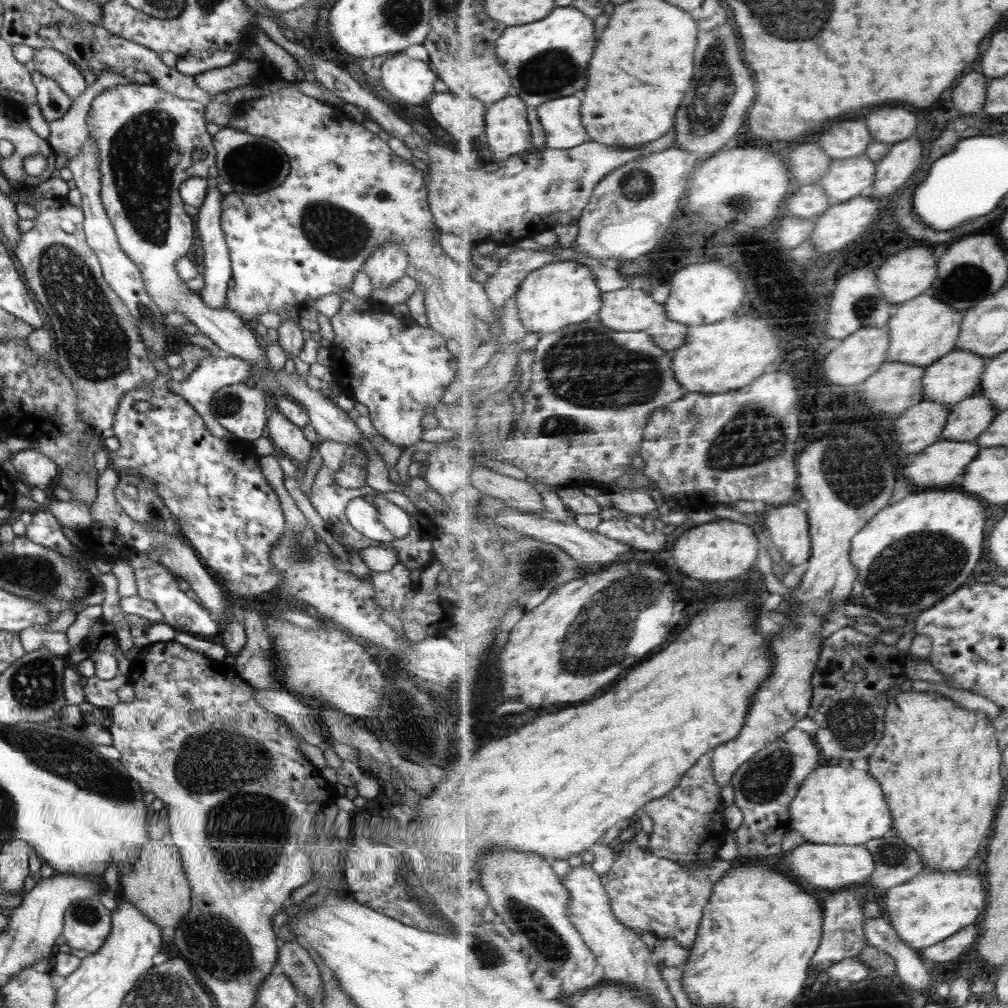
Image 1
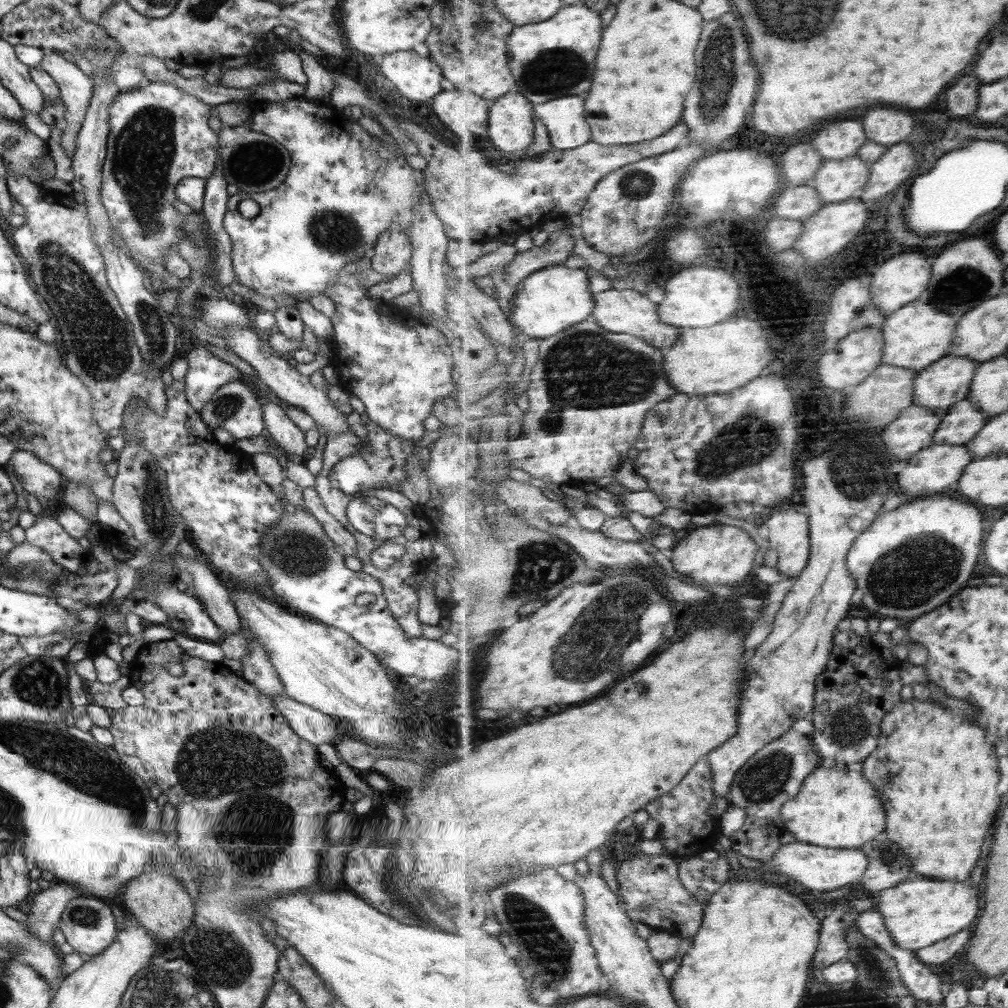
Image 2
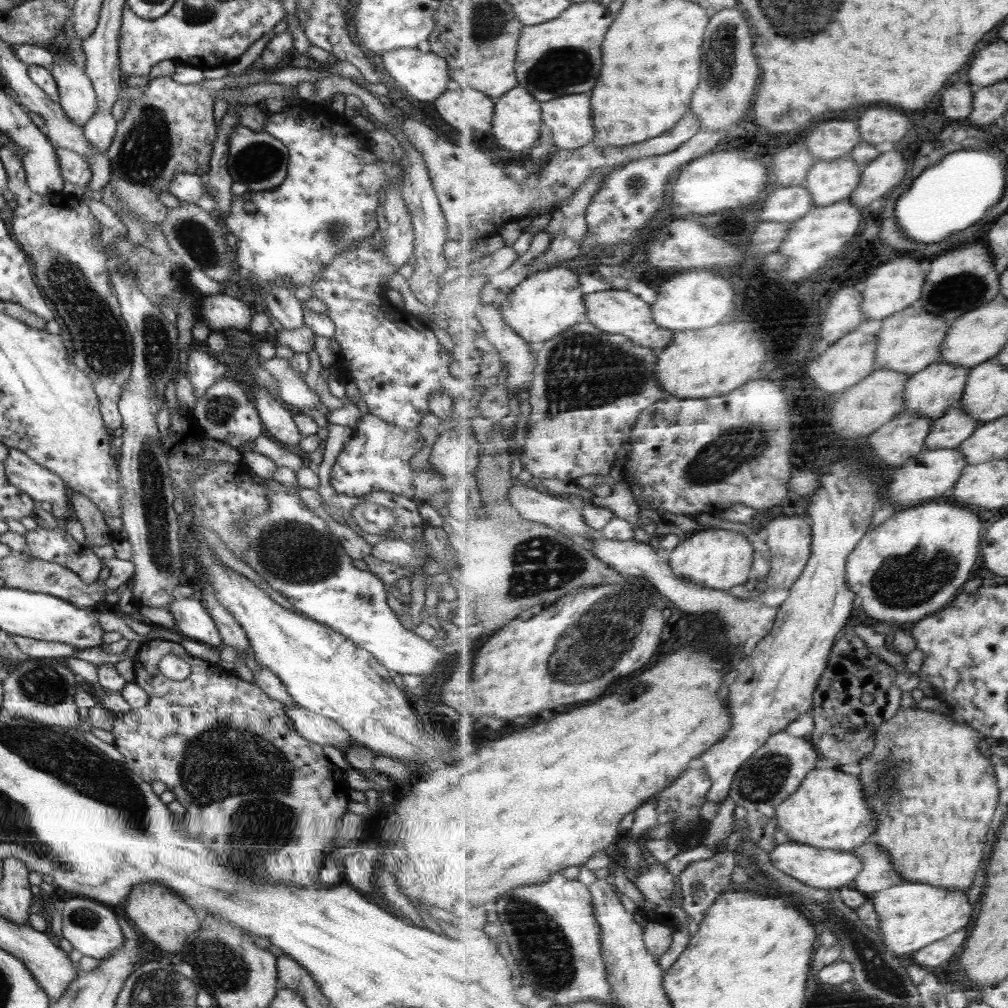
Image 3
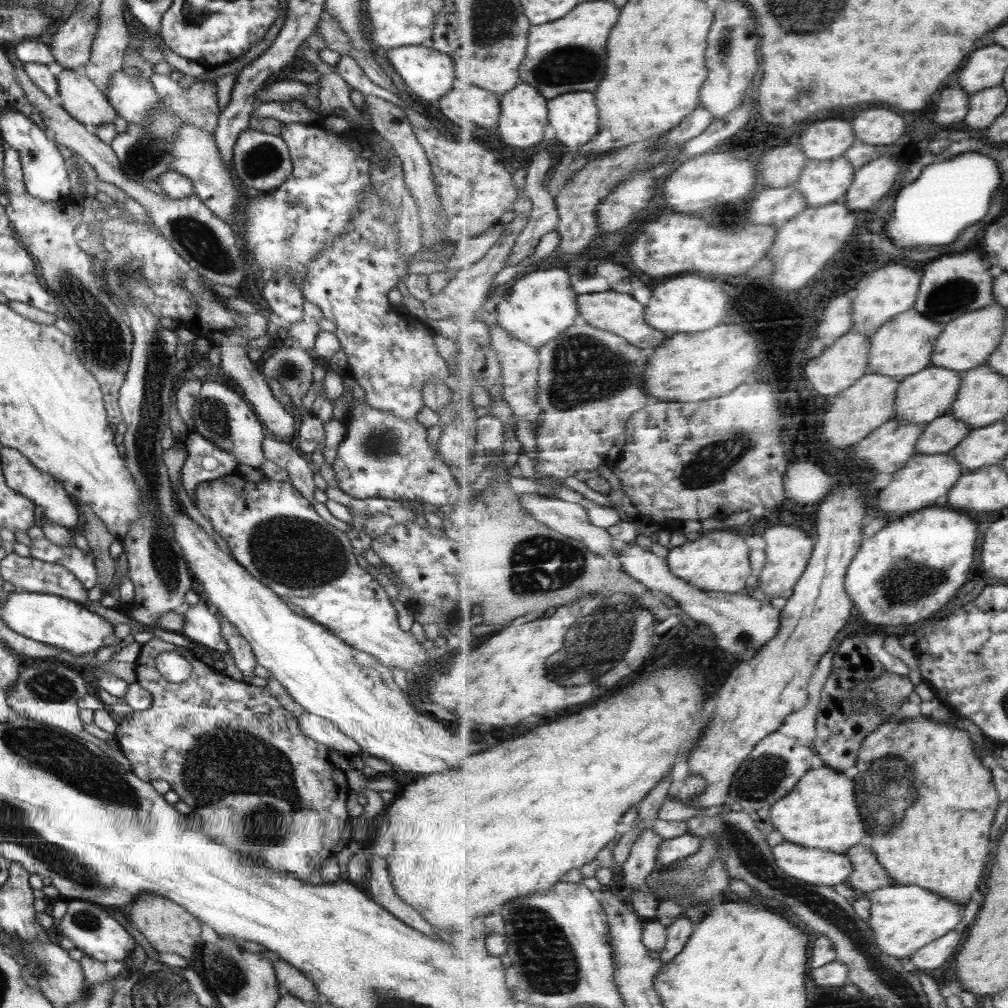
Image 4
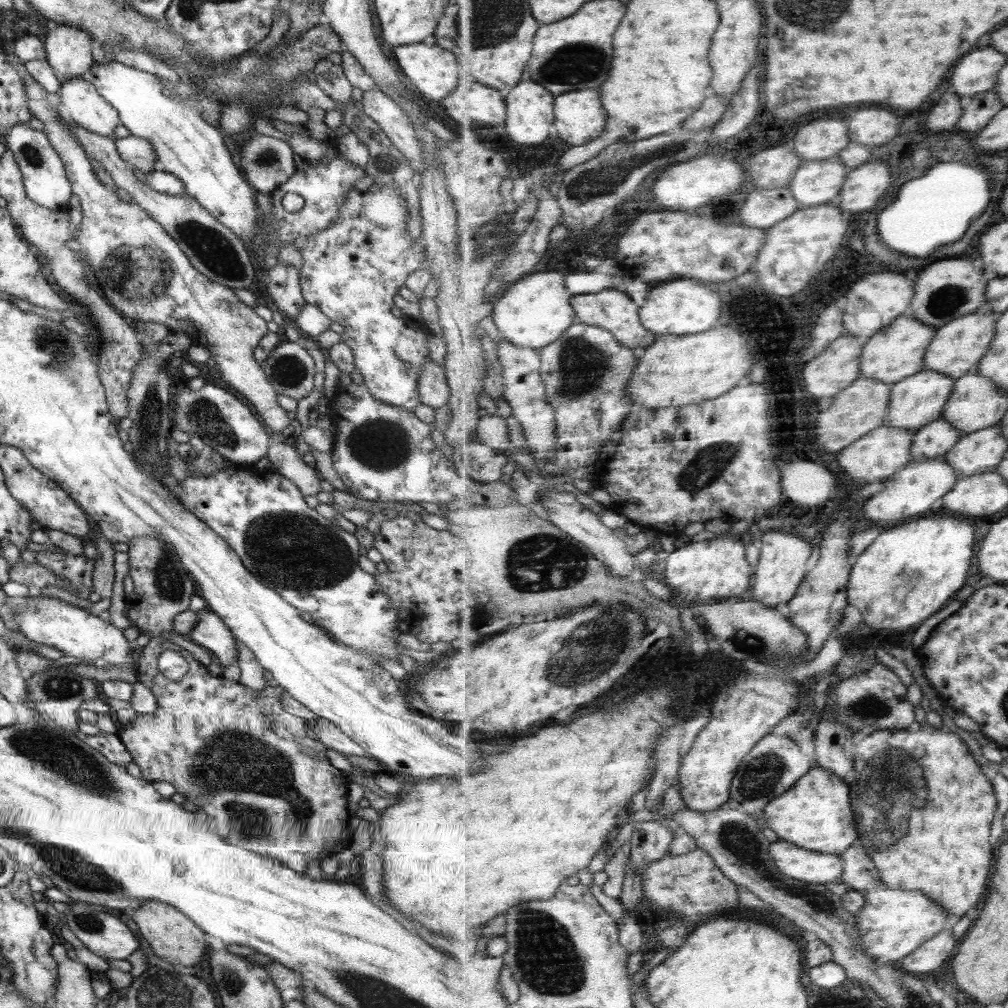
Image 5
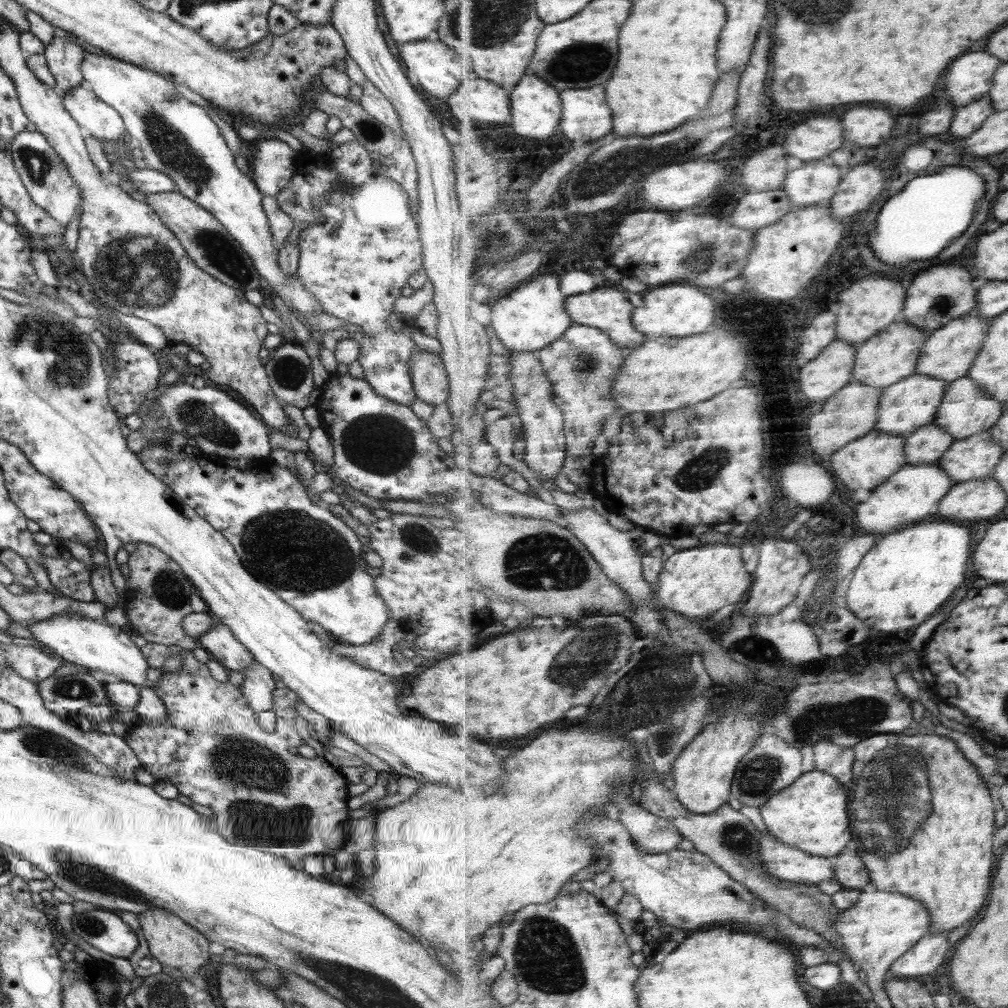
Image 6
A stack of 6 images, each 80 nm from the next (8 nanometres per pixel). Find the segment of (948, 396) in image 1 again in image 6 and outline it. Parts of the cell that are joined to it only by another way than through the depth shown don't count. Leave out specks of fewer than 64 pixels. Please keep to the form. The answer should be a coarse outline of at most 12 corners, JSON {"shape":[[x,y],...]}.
{"shape":[[917,373],[882,390],[876,429],[937,422],[949,383]]}

